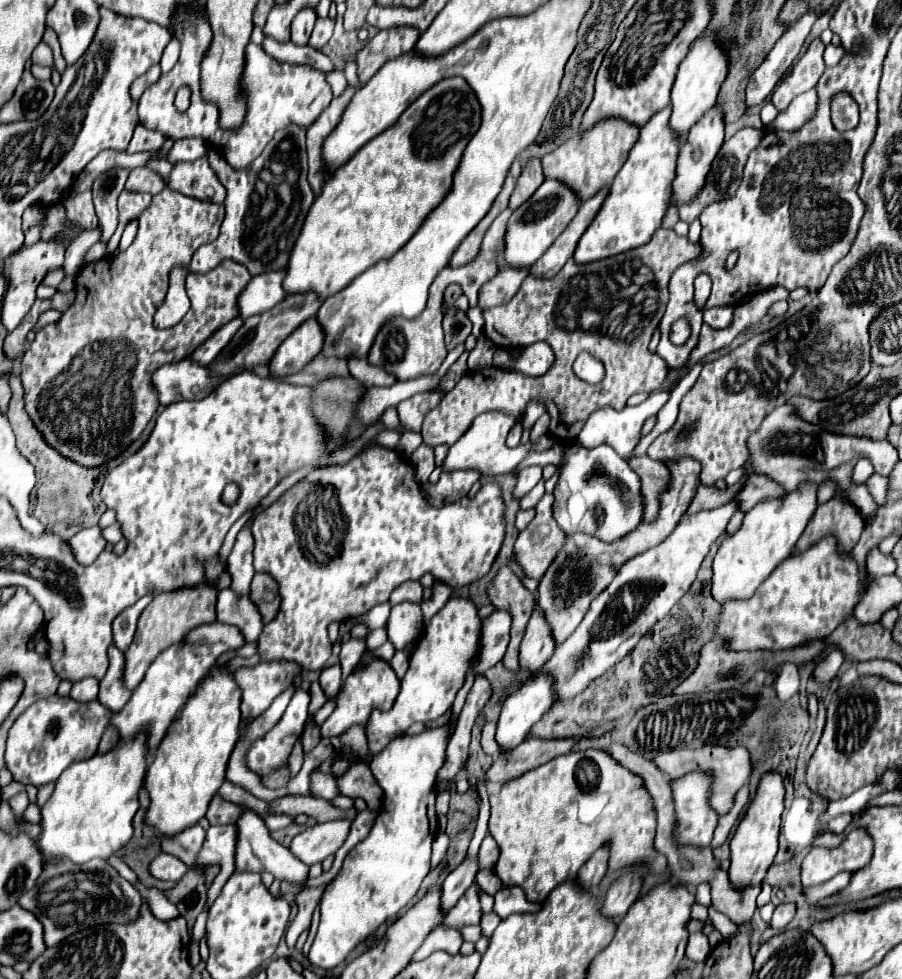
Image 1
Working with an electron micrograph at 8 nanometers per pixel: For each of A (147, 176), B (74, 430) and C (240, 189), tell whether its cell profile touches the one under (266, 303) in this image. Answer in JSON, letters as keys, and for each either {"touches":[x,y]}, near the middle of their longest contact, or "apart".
{"A":"apart","B":{"touches":[240,294]},"C":{"touches":[277,266]}}

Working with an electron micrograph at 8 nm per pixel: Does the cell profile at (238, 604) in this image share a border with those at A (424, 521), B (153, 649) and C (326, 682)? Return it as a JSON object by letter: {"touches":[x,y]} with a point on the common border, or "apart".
{"A":{"touches":[261,632]},"B":{"touches":[215,605]},"C":"apart"}

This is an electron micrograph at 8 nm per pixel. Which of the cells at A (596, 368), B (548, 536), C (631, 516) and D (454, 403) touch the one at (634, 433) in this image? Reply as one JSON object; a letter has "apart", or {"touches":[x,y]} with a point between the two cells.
{"A":"apart","B":"apart","C":{"touches":[602,443]},"D":{"touches":[594,411]}}

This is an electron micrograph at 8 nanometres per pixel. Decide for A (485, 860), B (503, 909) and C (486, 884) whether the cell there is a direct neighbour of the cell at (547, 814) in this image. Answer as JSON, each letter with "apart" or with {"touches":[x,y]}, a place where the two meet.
{"A":{"touches":[498,848]},"B":{"touches":[524,892]},"C":{"touches":[497,876]}}

